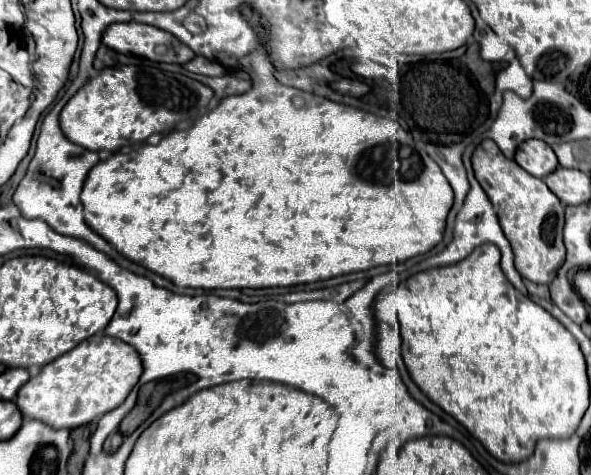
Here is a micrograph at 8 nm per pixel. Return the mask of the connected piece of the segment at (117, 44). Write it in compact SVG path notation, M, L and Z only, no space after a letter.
M139 22L111 24L103 34L103 44L121 54L135 54L153 62L185 64L195 54L173 34Z

